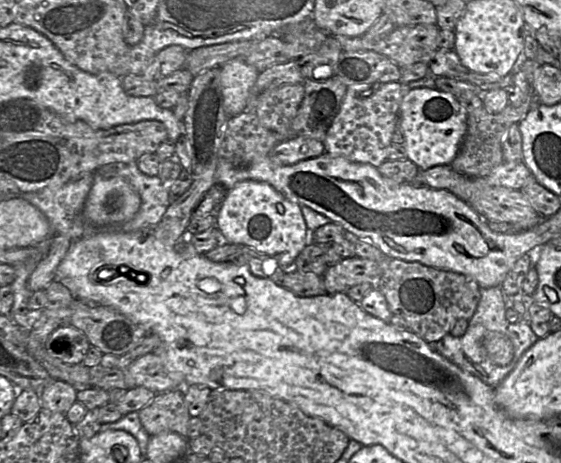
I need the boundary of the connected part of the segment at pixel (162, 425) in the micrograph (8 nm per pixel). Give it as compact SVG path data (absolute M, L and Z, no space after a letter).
M184 388L173 389L156 394L151 402L139 411L140 422L150 436L164 431L171 431L188 439L188 425L190 418L191 416L184 399Z

